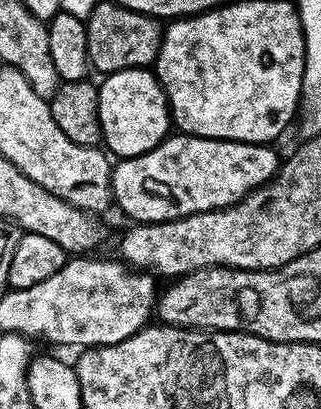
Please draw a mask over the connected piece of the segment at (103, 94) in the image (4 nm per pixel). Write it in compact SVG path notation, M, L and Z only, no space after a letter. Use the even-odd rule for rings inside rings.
M128 67L111 73L100 80L97 92L101 137L110 156L118 160L139 157L158 147L170 134L169 102L161 82L157 80L152 70L144 67Z

